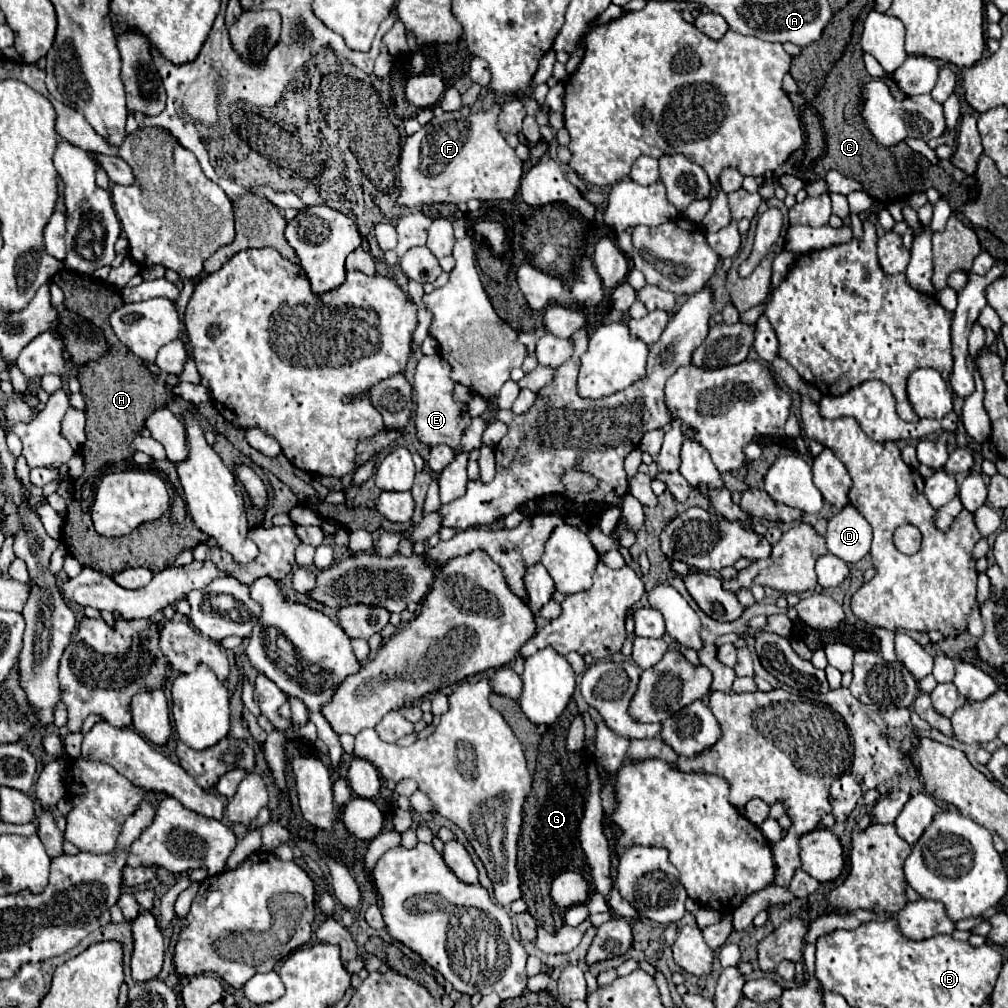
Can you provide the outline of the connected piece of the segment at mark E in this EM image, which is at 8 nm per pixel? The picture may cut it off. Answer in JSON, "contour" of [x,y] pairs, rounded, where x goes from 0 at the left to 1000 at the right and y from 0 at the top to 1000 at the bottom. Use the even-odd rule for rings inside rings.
{"contour":[[[431,351],[421,353],[411,371],[411,387],[413,387],[413,429],[415,437],[423,442],[442,440],[450,446],[456,446],[456,437],[466,423],[468,415],[464,411],[464,401],[450,397],[450,377],[446,375],[446,361]],[[456,407],[456,411],[454,411]]]}

